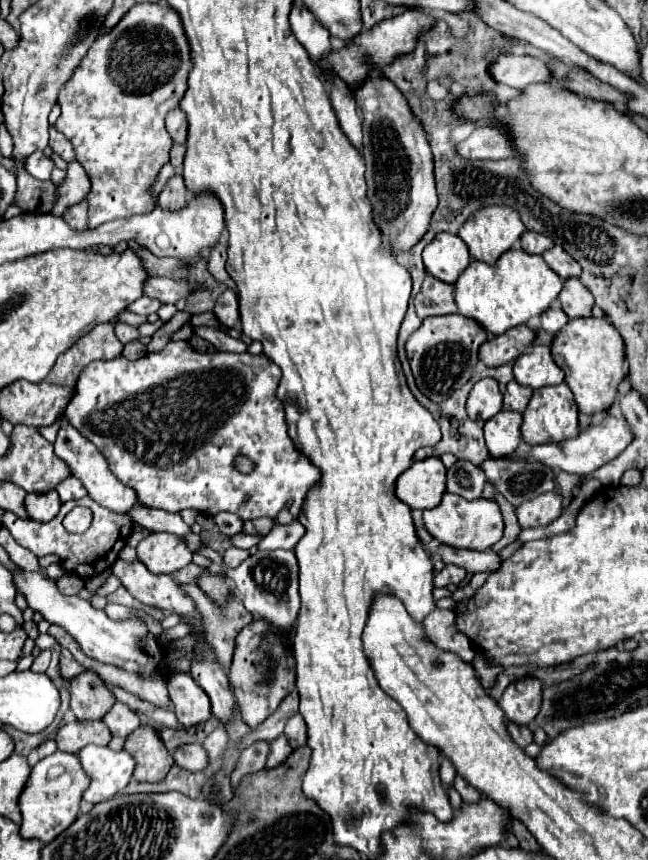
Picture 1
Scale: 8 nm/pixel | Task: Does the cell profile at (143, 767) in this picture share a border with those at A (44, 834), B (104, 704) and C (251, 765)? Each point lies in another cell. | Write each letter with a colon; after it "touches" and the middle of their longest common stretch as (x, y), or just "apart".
A: apart
B: apart
C: apart

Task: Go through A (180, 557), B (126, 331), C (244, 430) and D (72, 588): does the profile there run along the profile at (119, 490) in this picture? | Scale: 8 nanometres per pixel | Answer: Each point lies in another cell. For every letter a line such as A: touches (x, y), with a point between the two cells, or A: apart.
A: apart
B: apart
C: touches (105, 459)
D: apart

